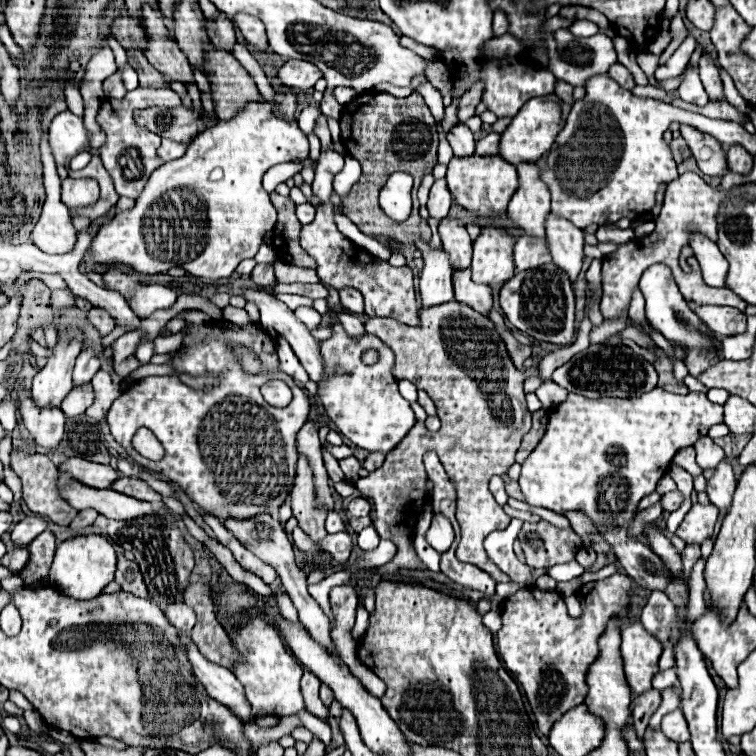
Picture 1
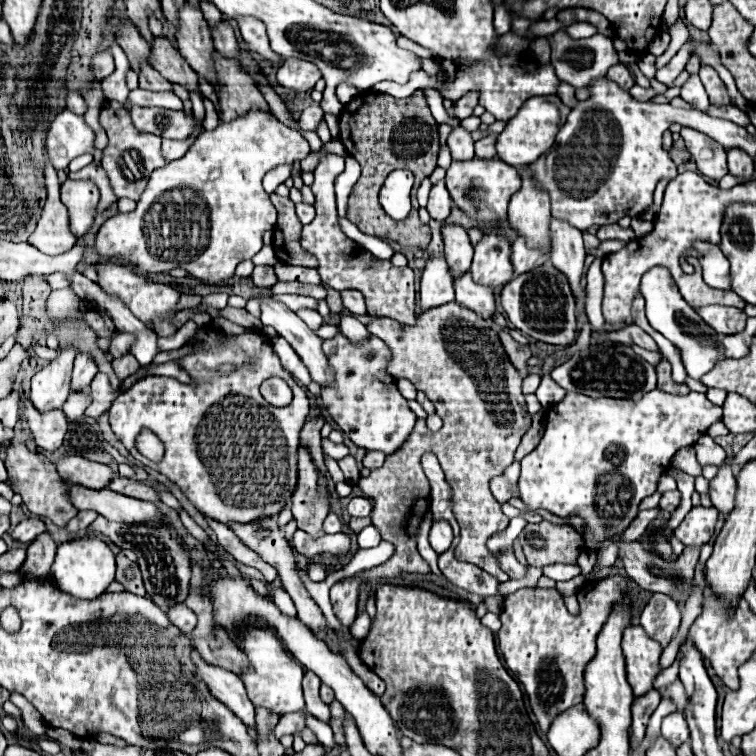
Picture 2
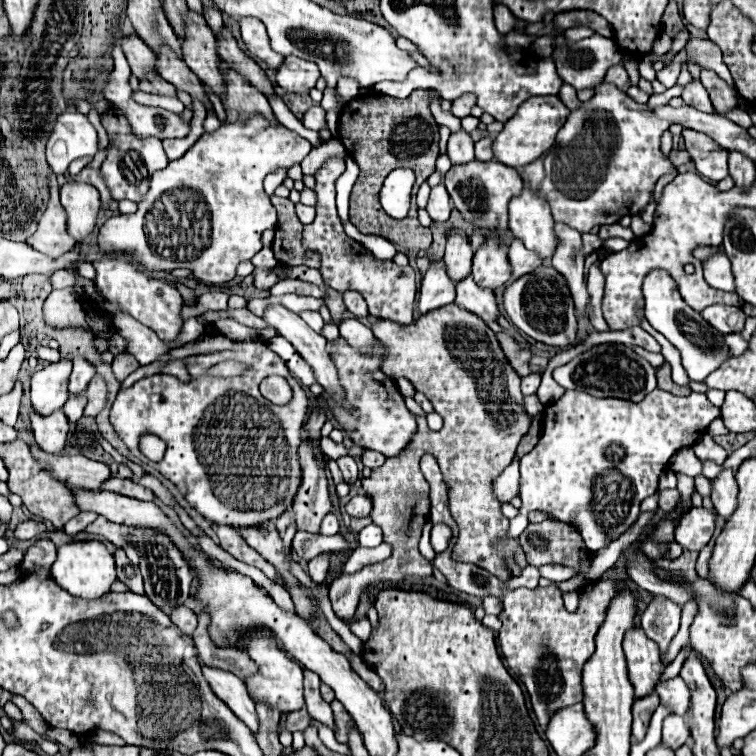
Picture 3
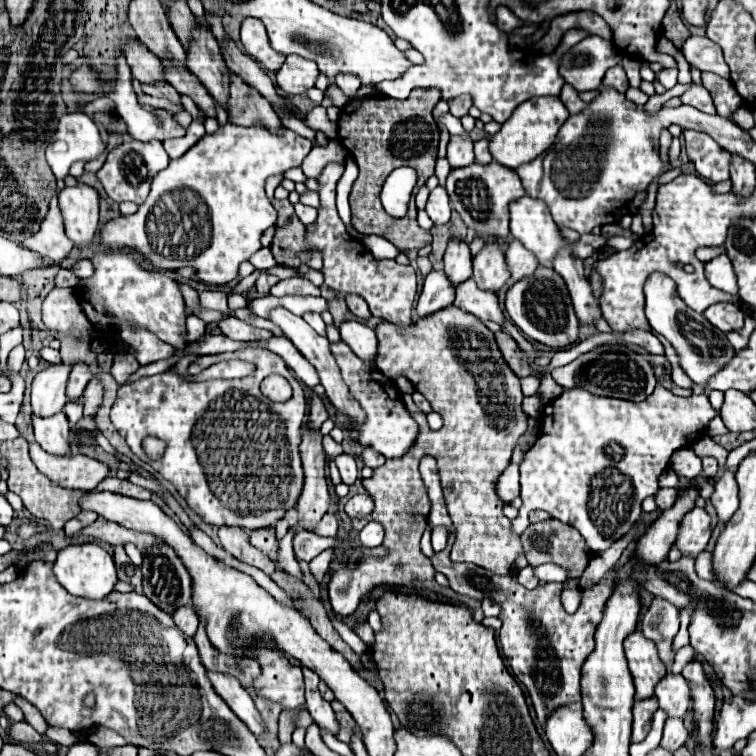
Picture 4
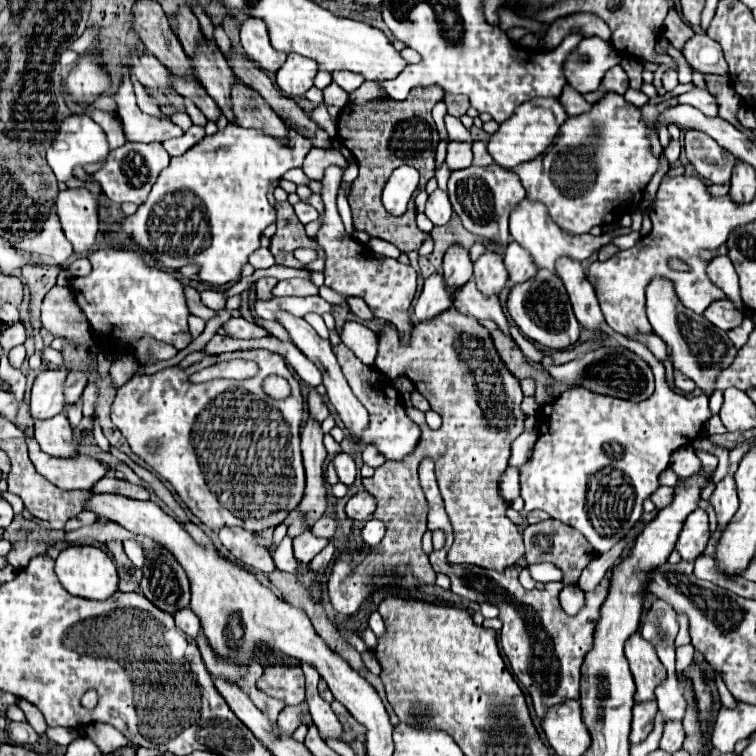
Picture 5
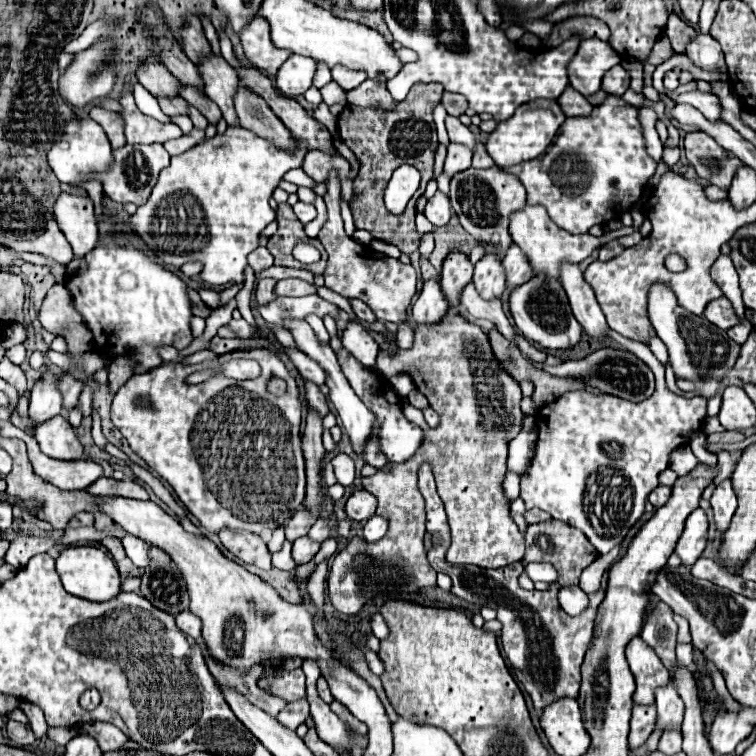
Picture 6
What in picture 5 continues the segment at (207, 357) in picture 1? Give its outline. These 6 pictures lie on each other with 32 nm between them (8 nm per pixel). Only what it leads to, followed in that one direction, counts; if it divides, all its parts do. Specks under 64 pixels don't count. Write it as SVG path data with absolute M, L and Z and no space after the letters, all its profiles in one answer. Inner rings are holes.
M238 350L218 356L208 356L186 370L176 366L150 376L138 376L118 388L112 404L112 422L128 440L134 454L150 464L164 480L168 480L188 508L210 528L220 530L222 526L238 526L246 530L266 530L278 526L290 510L300 504L304 494L304 466L300 456L300 426L304 414L304 398L298 380L288 370L284 358L268 350ZM246 358L258 364L258 374L246 380L208 380L202 384L188 382L188 376L202 368L214 366L222 360ZM270 374L284 376L290 382L292 394L286 400L272 400L262 392L262 380ZM148 440L158 440L162 446L156 454L146 450Z

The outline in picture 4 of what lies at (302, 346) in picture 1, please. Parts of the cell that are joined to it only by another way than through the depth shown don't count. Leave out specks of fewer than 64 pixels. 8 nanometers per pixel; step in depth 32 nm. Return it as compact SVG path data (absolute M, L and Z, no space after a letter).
M274 308L274 310L270 310L268 320L274 322L276 326L280 326L280 330L284 332L284 336L296 346L296 350L316 368L316 372L318 372L318 376L320 376L320 384L326 388L326 396L330 398L330 402L332 402L340 412L344 412L346 416L350 416L354 422L362 422L362 420L364 420L364 412L362 412L360 406L356 406L356 402L350 398L348 388L344 386L344 382L342 382L342 378L340 378L340 370L338 370L338 366L336 366L336 362L334 362L330 350L328 350L328 344L330 344L330 342L328 342L324 336L316 334L300 316L292 314L292 312L284 310L284 308Z

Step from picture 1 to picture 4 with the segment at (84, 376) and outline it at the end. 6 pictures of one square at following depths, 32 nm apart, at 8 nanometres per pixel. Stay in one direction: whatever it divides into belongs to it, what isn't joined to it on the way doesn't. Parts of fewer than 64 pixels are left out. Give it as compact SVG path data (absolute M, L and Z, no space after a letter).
M76 362L72 372L70 372L70 378L68 378L68 388L66 388L66 394L70 400L76 400L84 394L84 388L86 384L90 382L90 378L94 376L92 368L84 362Z

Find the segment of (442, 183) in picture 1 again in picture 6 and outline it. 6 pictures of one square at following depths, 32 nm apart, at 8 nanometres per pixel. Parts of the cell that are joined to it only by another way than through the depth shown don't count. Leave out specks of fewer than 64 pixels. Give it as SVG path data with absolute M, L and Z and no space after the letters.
M436 192L436 194L428 200L424 214L426 214L426 218L428 218L434 226L446 226L448 220L450 220L450 216L452 216L448 196L442 194L442 192Z

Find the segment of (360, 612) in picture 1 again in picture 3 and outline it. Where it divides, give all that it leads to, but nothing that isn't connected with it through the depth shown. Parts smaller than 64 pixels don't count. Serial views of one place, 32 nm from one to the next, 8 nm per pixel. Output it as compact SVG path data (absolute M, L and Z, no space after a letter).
M362 616L360 620L356 620L356 622L350 626L350 630L352 630L362 642L366 642L366 640L370 638L370 632L372 632L372 626L370 626L368 616Z

